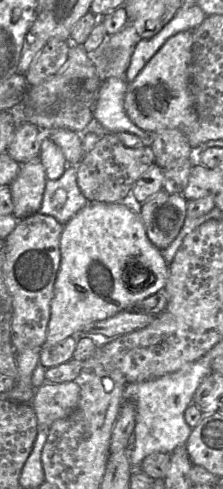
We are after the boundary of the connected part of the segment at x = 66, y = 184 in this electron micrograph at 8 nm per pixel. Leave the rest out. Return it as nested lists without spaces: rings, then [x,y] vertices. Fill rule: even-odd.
[[[67,165],[60,178],[47,179],[38,212],[51,215],[59,223],[65,225],[87,203],[88,200],[77,184],[76,166]]]

